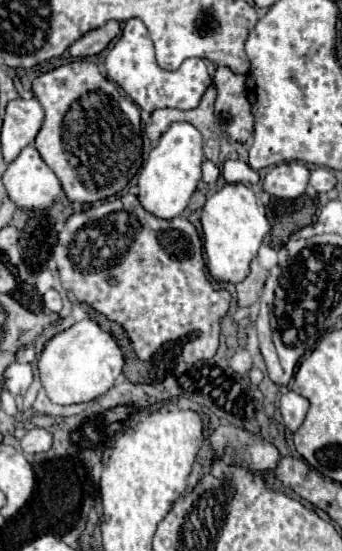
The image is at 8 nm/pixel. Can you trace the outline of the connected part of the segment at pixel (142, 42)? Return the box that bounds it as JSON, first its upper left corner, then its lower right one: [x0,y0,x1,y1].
[105,18,211,112]

